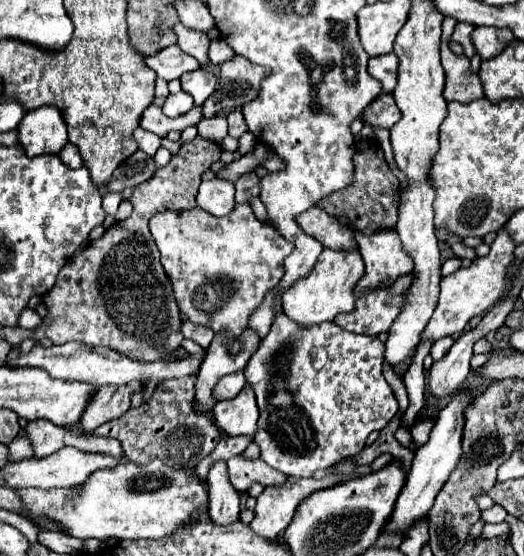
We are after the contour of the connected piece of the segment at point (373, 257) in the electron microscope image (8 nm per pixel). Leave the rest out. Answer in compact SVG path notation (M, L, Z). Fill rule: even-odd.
M384 228L370 236L355 234L355 238L360 256L366 264L364 278L356 286L358 296L364 288L374 288L388 278L396 280L412 272L414 262L410 262L410 256L402 250L402 242L394 228Z

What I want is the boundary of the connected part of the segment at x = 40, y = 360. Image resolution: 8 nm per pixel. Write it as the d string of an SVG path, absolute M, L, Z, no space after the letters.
M68 342L62 346L50 346L44 348L40 344L34 344L34 348L30 352L20 352L20 346L14 346L10 350L10 354L6 356L6 366L12 368L42 368L46 370L52 378L78 378L80 382L94 382L96 386L102 384L128 384L132 380L138 380L142 384L156 384L168 378L182 378L188 376L192 372L198 372L200 364L202 364L204 354L194 354L176 362L152 362L152 364L140 364L128 356L122 356L110 348L104 346L86 346L82 342Z

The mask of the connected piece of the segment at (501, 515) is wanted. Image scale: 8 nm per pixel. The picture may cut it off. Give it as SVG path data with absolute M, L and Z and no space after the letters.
M492 506L490 510L482 512L484 522L504 522L506 520L506 510L502 506Z

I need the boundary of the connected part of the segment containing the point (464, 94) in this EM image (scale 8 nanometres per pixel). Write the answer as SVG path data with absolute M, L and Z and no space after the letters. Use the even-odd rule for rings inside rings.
M445 17L442 22L441 36L441 63L446 72L446 86L444 86L444 98L448 102L460 102L468 104L472 100L484 98L484 88L476 72L470 70L470 60L466 56L458 56L448 48L450 39L457 20Z

